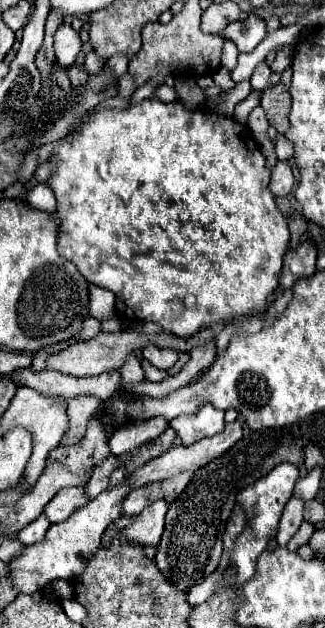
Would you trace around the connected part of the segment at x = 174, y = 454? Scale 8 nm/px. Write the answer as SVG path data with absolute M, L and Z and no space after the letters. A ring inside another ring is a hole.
M239 421L227 423L223 433L219 433L215 437L201 439L191 447L183 447L183 445L171 447L161 457L151 459L143 467L135 469L127 481L131 483L131 487L139 487L139 485L145 485L151 481L169 479L169 477L183 473L183 471L189 471L189 469L199 469L205 463L209 463L211 459L229 451L229 447L233 447L241 437L243 437L241 423Z

